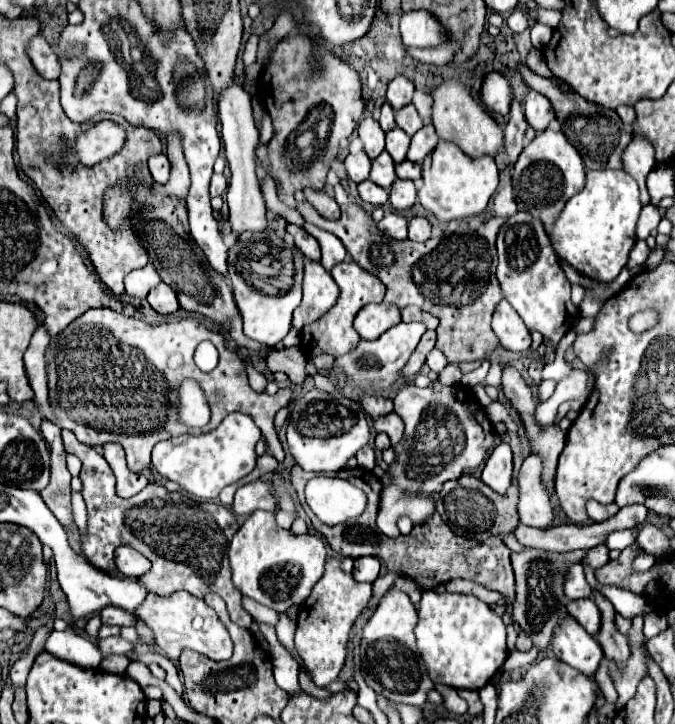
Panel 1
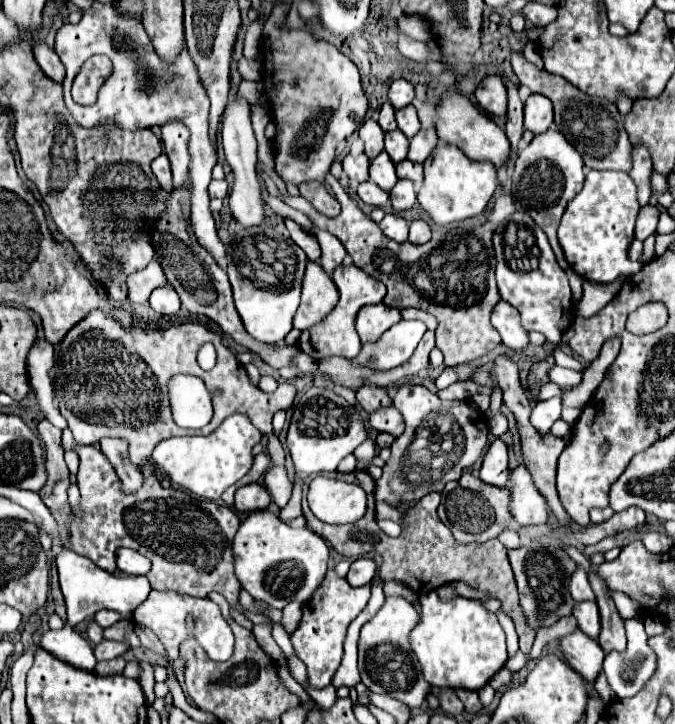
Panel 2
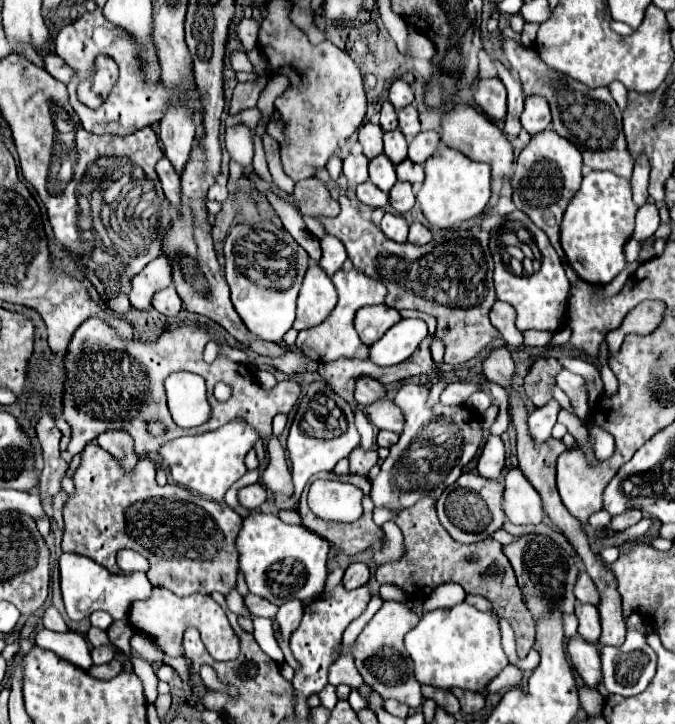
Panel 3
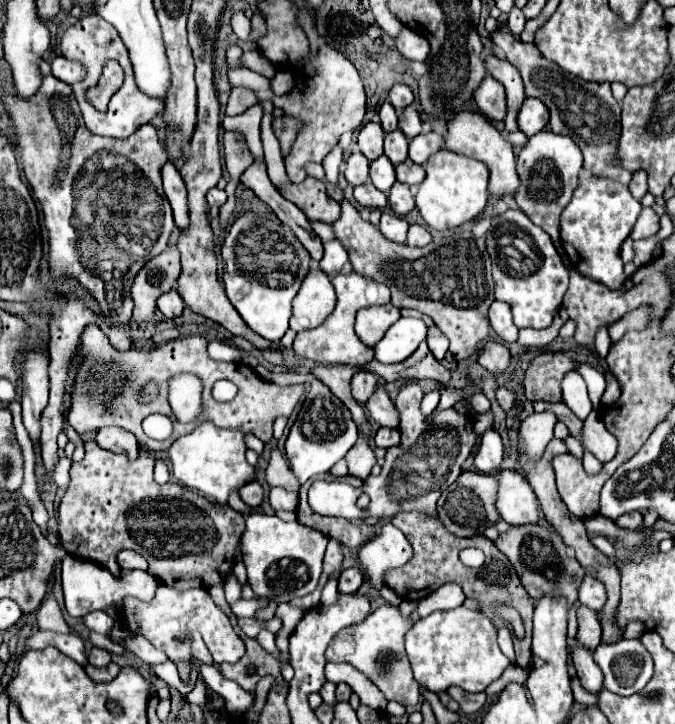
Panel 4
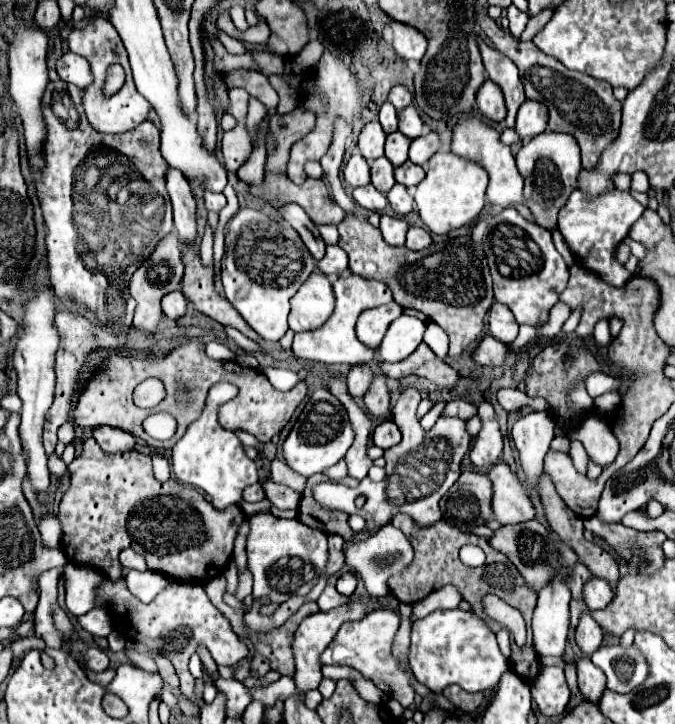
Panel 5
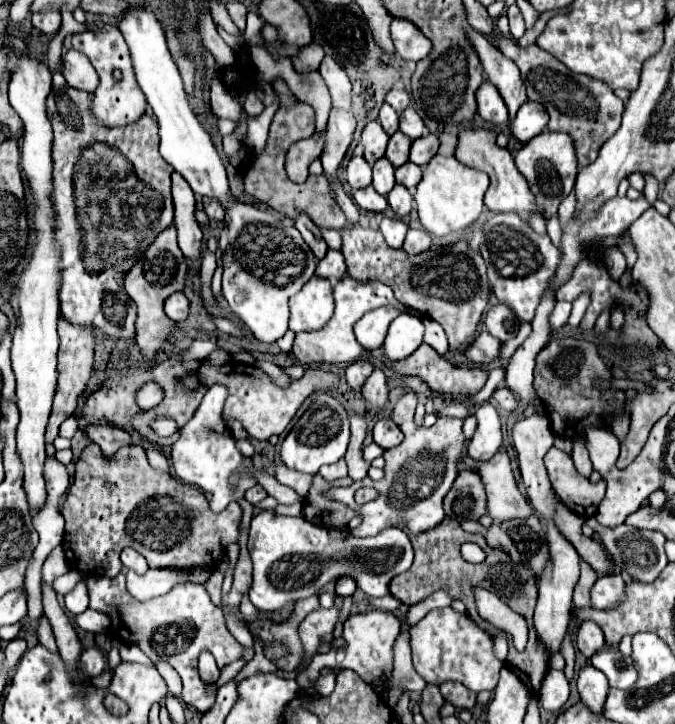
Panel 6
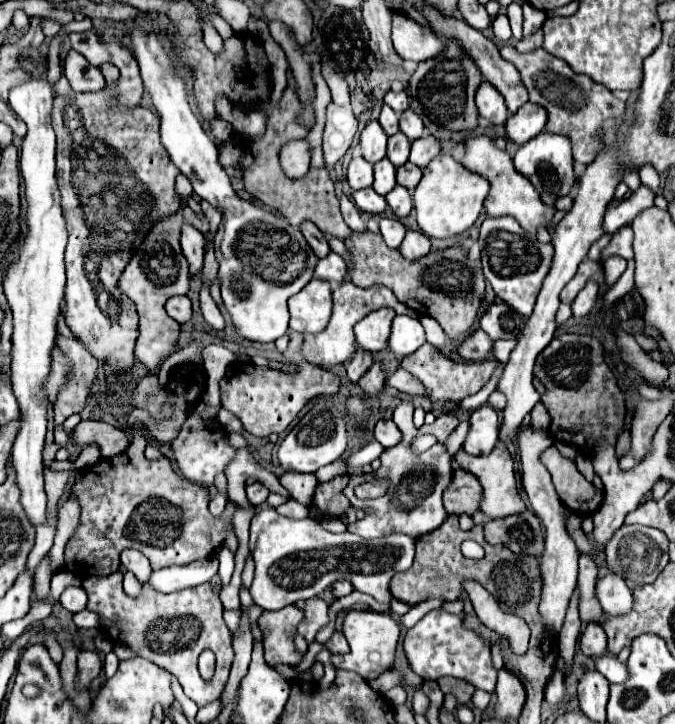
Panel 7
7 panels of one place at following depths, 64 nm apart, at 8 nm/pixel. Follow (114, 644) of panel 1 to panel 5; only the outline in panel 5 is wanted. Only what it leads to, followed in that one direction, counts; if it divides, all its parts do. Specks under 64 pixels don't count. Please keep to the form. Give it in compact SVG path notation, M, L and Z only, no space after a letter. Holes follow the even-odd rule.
M98 646L88 648L88 652L86 652L86 666L88 666L90 670L102 672L102 670L108 668L108 664L110 664L110 660L108 660L108 656L106 656L104 650L100 650Z

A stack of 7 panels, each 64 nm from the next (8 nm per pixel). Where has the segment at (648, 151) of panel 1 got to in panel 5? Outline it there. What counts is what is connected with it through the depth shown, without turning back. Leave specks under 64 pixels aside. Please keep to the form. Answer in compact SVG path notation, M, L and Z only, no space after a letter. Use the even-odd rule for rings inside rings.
M634 172L632 174L632 186L630 190L636 190L636 192L648 192L648 176L644 176L642 172Z

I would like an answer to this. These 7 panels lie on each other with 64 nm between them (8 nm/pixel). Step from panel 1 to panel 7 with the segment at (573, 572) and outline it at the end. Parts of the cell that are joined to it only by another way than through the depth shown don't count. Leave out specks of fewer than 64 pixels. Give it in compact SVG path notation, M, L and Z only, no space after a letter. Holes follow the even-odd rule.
M606 574L596 582L596 598L606 614L620 616L632 608L632 590L626 586L622 576Z

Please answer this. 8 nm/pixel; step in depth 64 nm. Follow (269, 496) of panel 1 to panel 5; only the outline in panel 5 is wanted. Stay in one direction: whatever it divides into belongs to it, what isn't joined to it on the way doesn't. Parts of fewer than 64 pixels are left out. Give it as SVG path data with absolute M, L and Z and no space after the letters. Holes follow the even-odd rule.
M256 482L256 484L248 486L248 488L244 488L242 498L244 498L246 502L260 502L260 500L264 500L264 490L262 490L262 486Z

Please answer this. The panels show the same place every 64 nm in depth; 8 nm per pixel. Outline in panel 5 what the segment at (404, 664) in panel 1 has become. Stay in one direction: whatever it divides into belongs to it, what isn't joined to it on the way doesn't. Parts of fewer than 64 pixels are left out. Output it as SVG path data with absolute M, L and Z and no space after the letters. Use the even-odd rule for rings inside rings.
M380 608L364 616L364 620L348 622L344 624L338 634L334 636L332 644L322 652L320 662L322 664L344 664L354 670L358 670L364 678L372 680L386 696L396 698L404 708L408 708L414 702L414 686L412 686L412 674L402 668L402 664L394 658L392 646L394 636L400 628L400 616L392 608Z

